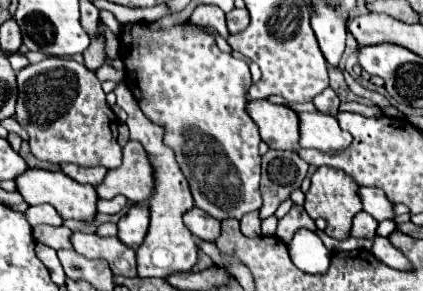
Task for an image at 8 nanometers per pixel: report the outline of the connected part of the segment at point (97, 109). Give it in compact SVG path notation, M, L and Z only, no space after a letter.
M44 58L38 64L28 64L18 72L18 102L16 120L28 132L30 150L38 160L52 164L78 164L84 168L104 166L108 170L122 164L122 146L118 144L118 120L106 104L106 94L100 80L84 64L62 58Z

